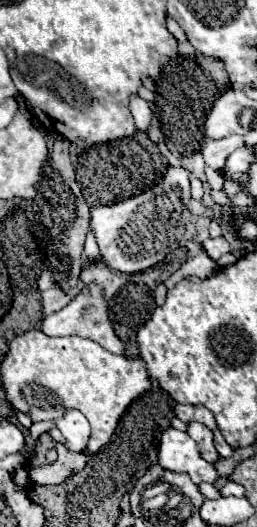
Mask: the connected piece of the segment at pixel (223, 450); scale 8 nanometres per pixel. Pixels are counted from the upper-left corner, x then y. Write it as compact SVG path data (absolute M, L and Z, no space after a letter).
M218 429L214 431L214 443L216 443L216 449L218 449L220 457L232 457L232 447L224 441L224 437L222 437L222 433Z

